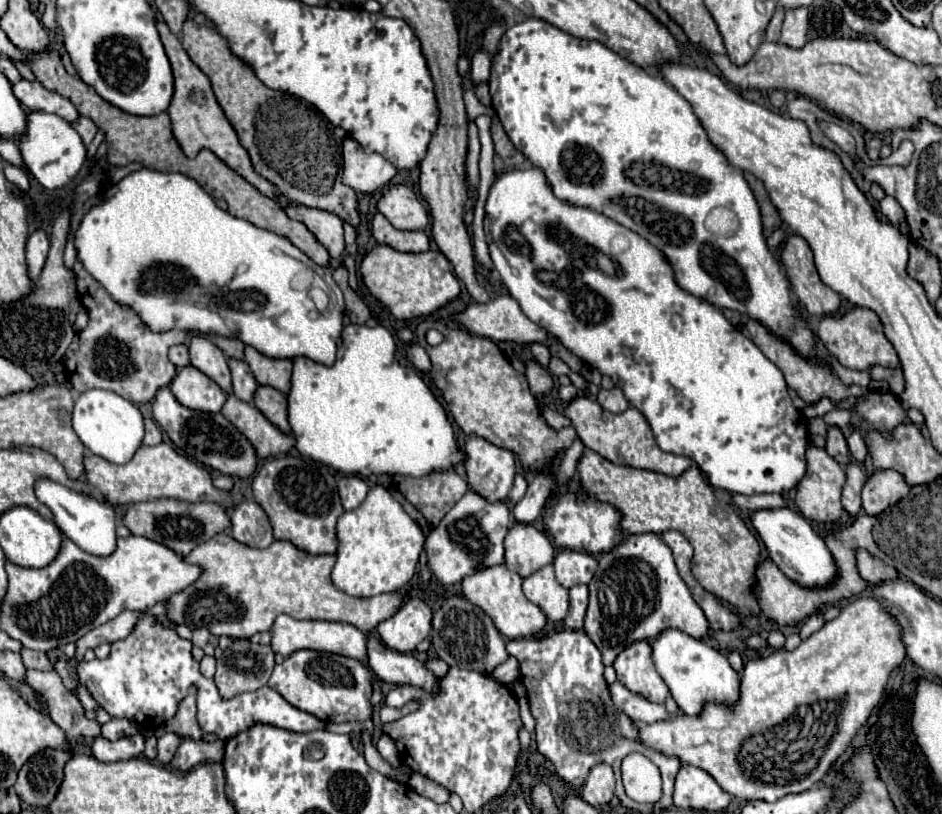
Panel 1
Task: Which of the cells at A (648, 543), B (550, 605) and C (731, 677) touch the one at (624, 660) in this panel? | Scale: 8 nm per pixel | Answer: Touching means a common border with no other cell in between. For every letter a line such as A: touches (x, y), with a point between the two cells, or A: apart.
A: touches (627, 646)
B: apart
C: touches (657, 669)

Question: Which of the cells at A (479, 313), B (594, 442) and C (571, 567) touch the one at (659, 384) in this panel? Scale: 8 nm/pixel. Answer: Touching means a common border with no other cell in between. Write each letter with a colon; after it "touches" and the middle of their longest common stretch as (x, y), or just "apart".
A: touches (528, 316)
B: touches (655, 437)
C: apart

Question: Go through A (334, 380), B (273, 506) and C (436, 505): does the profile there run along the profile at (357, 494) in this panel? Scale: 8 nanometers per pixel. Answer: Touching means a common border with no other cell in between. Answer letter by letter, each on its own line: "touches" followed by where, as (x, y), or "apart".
A: touches (353, 474)
B: touches (339, 495)
C: apart

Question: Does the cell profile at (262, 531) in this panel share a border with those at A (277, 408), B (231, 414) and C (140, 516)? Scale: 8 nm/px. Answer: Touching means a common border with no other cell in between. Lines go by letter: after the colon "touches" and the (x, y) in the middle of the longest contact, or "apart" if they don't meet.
A: apart
B: apart
C: touches (229, 520)

